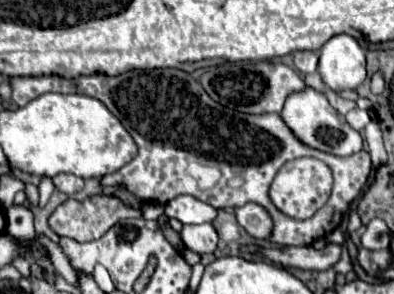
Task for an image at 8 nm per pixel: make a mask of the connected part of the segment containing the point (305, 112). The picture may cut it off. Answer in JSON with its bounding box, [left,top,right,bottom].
[280,87,364,157]

